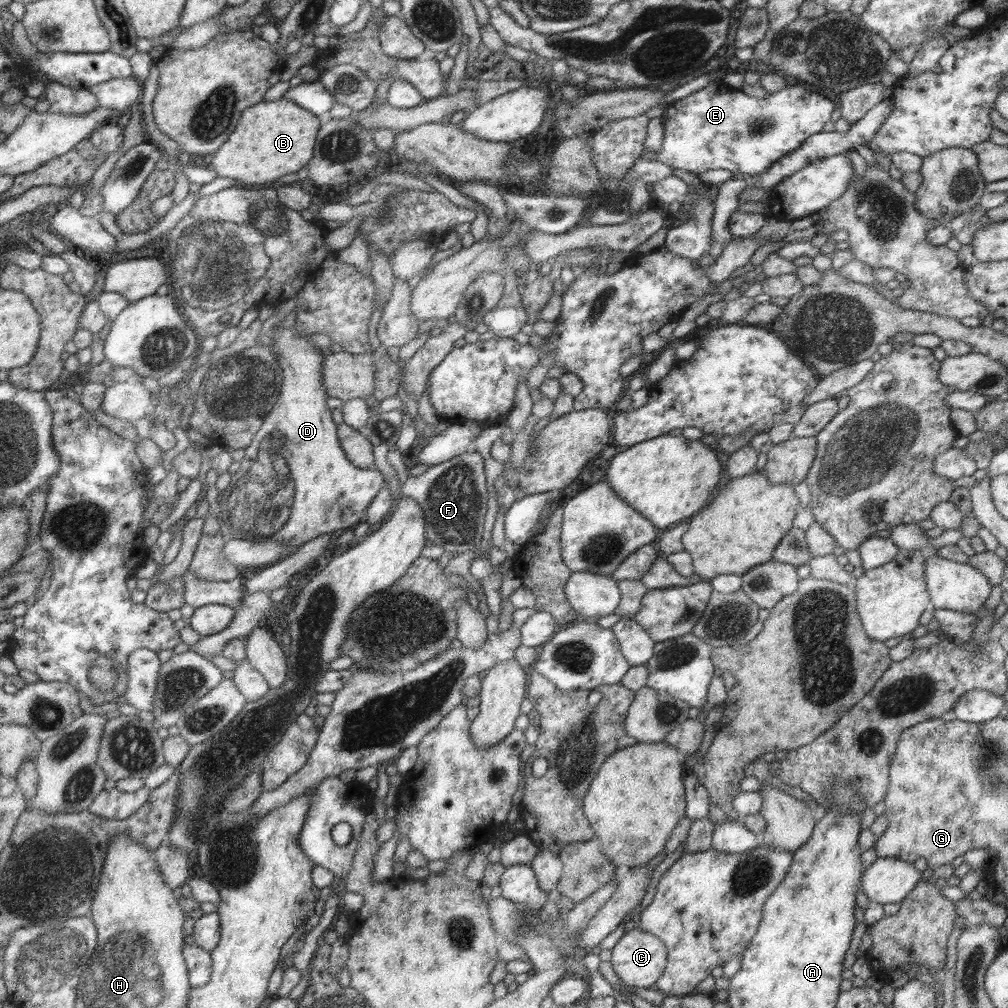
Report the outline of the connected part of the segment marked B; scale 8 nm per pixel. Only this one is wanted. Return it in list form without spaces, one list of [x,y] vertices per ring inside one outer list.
[[[280,98],[275,101],[258,102],[245,110],[242,110],[236,127],[231,131],[227,140],[214,152],[210,164],[207,166],[215,171],[219,178],[231,178],[235,180],[235,186],[244,187],[252,184],[265,185],[277,180],[279,176],[297,172],[303,168],[312,157],[314,140],[323,119],[315,117],[290,100]]]

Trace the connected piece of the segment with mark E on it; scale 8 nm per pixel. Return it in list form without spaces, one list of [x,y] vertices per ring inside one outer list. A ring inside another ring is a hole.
[[[710,81],[702,89],[667,104],[661,117],[664,135],[660,151],[656,153],[656,160],[672,168],[692,172],[696,176],[715,168],[723,168],[731,173],[757,175],[772,162],[793,152],[808,136],[821,132],[823,124],[830,120],[830,114],[836,108],[837,104],[829,98],[811,92],[801,85],[787,84],[779,92],[756,98],[745,95],[740,89],[723,87]]]

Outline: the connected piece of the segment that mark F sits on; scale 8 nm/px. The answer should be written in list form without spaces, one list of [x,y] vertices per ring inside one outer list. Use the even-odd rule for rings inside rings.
[[[471,447],[459,456],[427,468],[423,474],[407,477],[400,488],[401,494],[412,498],[421,509],[428,543],[456,553],[479,545],[483,516],[487,508],[483,462],[483,458]]]

